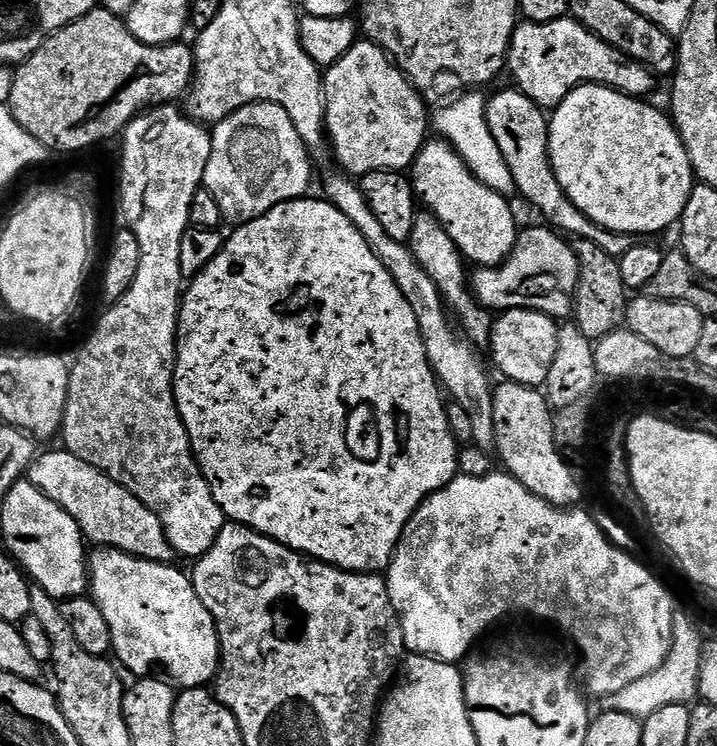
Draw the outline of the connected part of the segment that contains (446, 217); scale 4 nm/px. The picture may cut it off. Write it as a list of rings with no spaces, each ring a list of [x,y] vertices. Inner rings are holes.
[[[432,138],[421,148],[410,169],[412,189],[423,207],[433,213],[460,247],[465,261],[482,268],[501,264],[516,245],[518,227],[509,197],[490,190],[468,168],[456,149],[443,138]]]

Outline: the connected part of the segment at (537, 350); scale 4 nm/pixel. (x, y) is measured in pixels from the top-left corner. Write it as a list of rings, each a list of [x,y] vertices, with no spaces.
[[[511,308],[509,312],[499,313],[492,325],[492,360],[496,368],[501,372],[505,381],[521,384],[527,388],[539,389],[547,385],[550,366],[554,366],[554,358],[558,354],[558,338],[560,337],[561,325],[555,319],[541,312],[535,312],[529,308]]]

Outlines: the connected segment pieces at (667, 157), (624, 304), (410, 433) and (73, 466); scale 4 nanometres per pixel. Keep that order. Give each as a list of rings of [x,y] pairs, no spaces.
[[[581,84],[561,104],[548,121],[548,153],[552,169],[570,202],[598,226],[611,232],[626,232],[644,238],[647,232],[660,232],[677,223],[694,187],[692,163],[679,131],[667,115],[648,104],[647,99],[627,96],[605,84]]]
[[[576,240],[574,247],[576,257],[580,259],[574,323],[582,334],[586,334],[588,340],[595,342],[606,334],[618,331],[627,321],[630,292],[622,282],[622,270],[617,257],[606,254],[606,250],[602,250],[602,246],[594,246],[594,242]]]
[[[312,199],[287,200],[286,203],[274,206],[269,212],[262,214],[262,218],[254,218],[250,222],[239,225],[233,231],[236,233],[233,236],[229,235],[225,239],[222,250],[216,255],[214,262],[210,262],[210,266],[206,266],[206,270],[202,270],[196,276],[191,277],[180,302],[180,318],[176,338],[174,394],[176,395],[176,405],[180,411],[180,417],[186,426],[188,437],[192,443],[192,453],[196,456],[196,461],[200,463],[200,468],[204,471],[206,482],[214,494],[214,502],[218,502],[218,506],[224,511],[224,515],[229,521],[245,524],[247,528],[252,528],[255,532],[260,532],[263,536],[271,538],[271,540],[277,540],[279,544],[293,548],[300,555],[320,560],[324,564],[344,568],[347,572],[380,574],[392,563],[392,555],[396,552],[404,528],[410,522],[412,515],[420,509],[420,503],[427,496],[433,496],[439,488],[447,486],[457,476],[456,457],[458,455],[458,445],[456,437],[452,435],[450,430],[446,400],[442,395],[442,385],[436,379],[436,372],[432,368],[430,361],[428,361],[426,346],[418,326],[418,318],[414,314],[414,310],[410,310],[410,302],[406,302],[402,290],[398,290],[398,282],[394,282],[390,270],[386,270],[386,266],[378,258],[376,251],[368,245],[366,238],[362,238],[358,226],[354,226],[354,222],[350,222],[350,218],[346,218],[346,214],[342,214],[342,210],[338,210],[334,205],[329,204],[327,199]]]
[[[66,450],[60,452],[41,451],[27,470],[26,479],[46,498],[58,502],[74,522],[78,522],[80,532],[89,545],[100,550],[125,552],[140,560],[149,560],[159,564],[172,564],[174,553],[166,538],[166,530],[154,514],[130,490],[126,490],[114,478],[110,478],[102,470],[90,466],[90,462],[82,462],[74,454]]]

